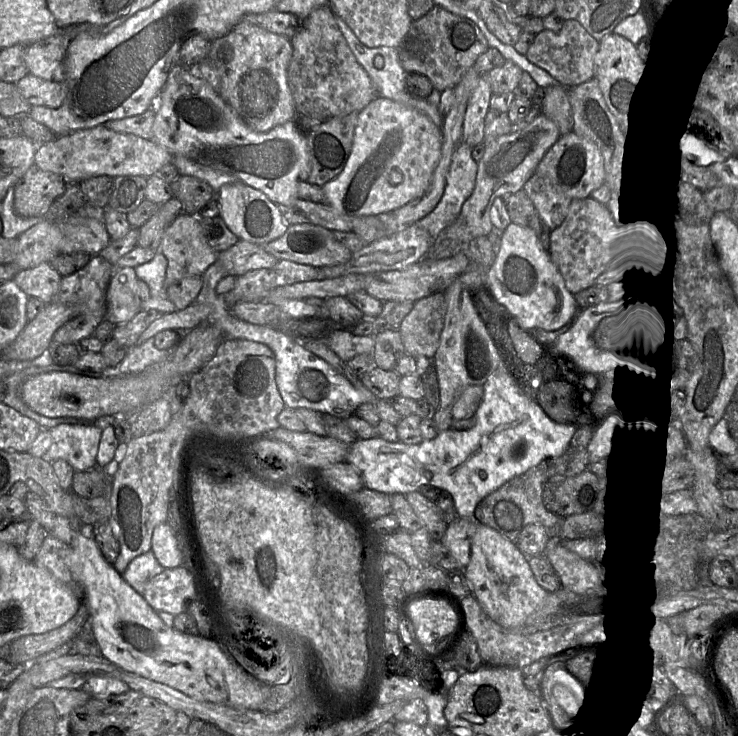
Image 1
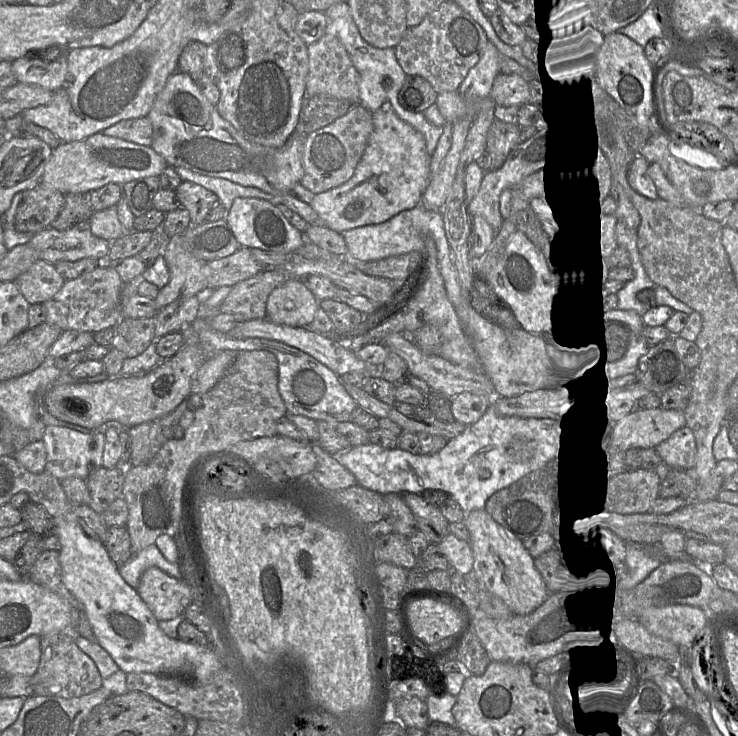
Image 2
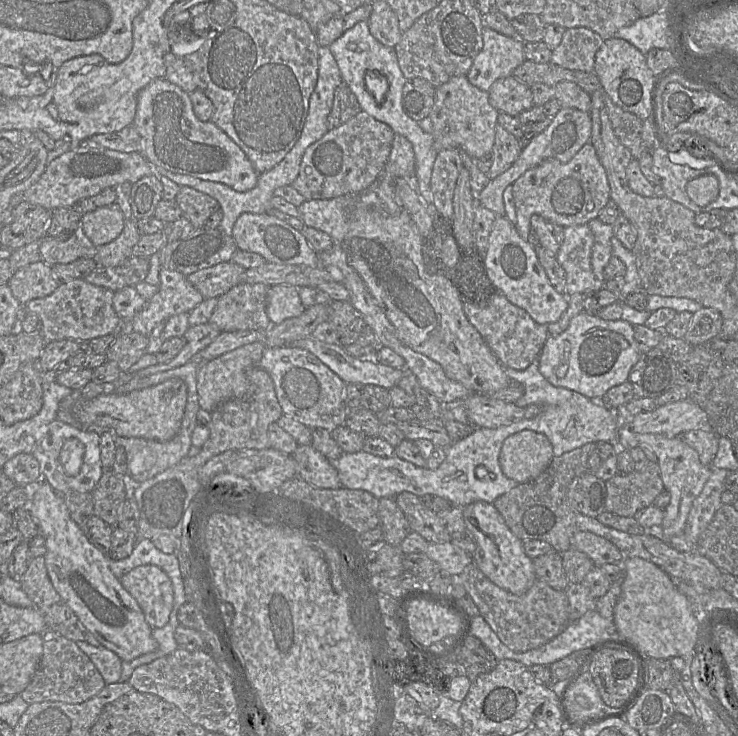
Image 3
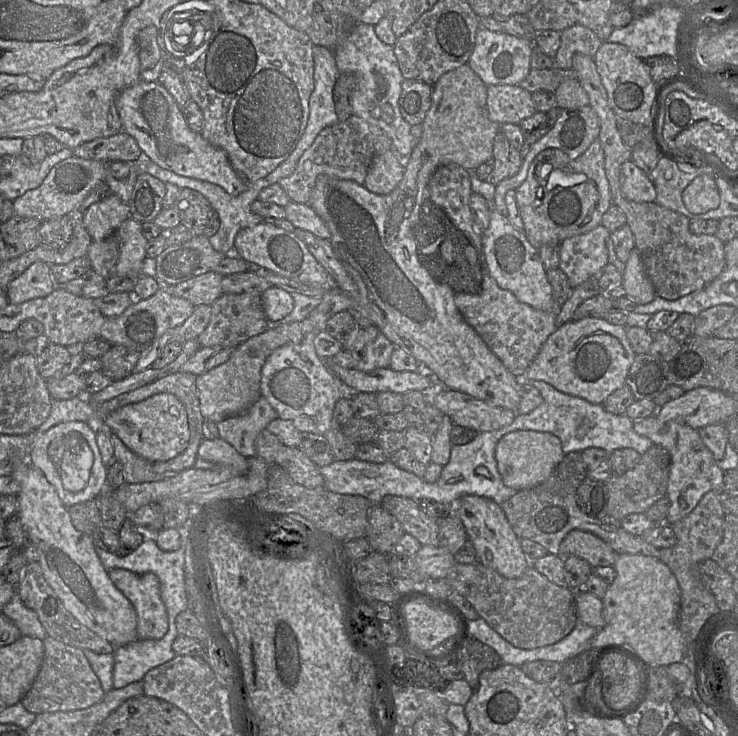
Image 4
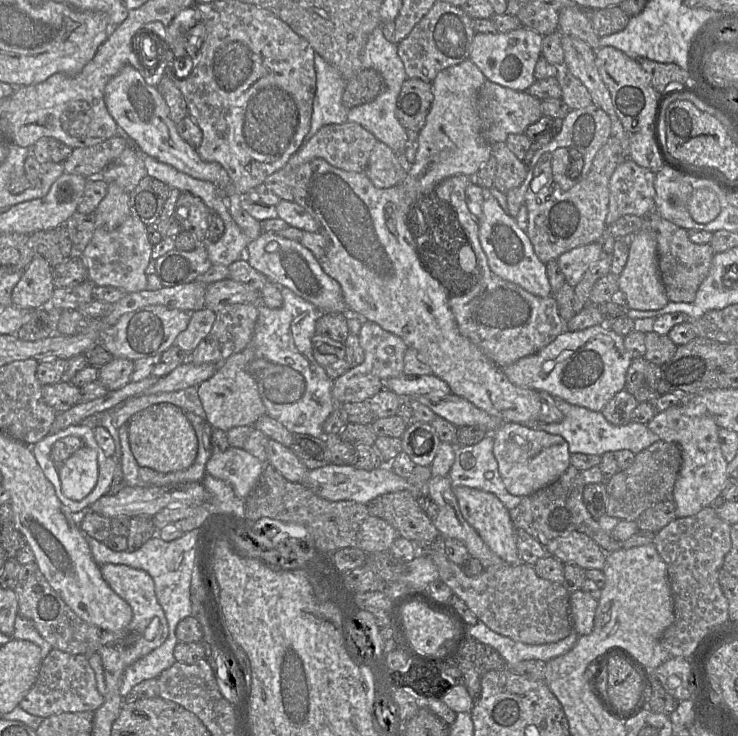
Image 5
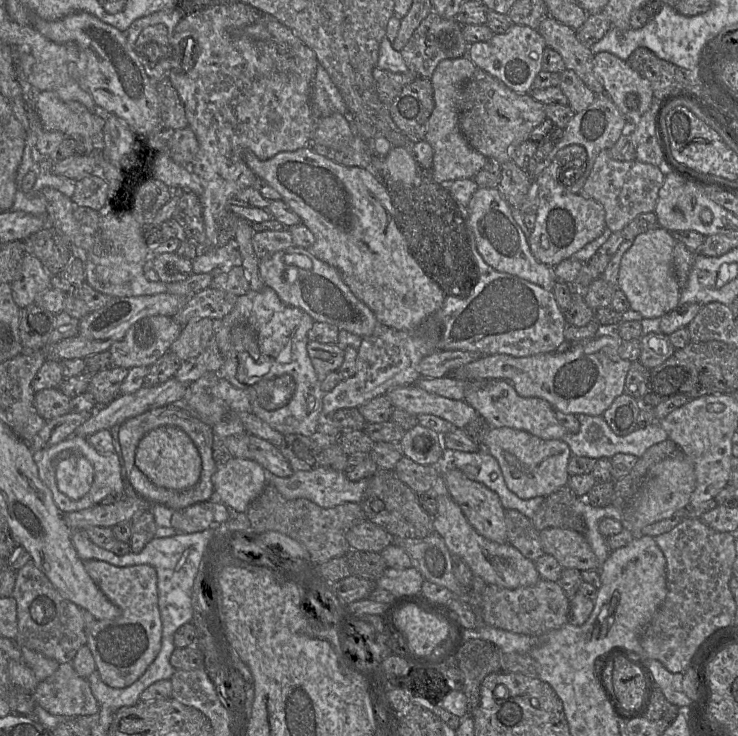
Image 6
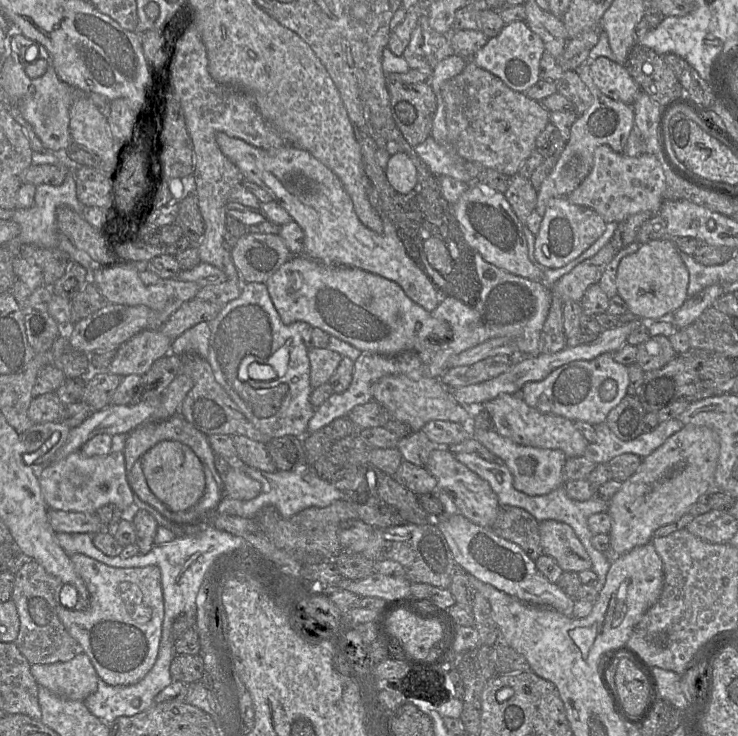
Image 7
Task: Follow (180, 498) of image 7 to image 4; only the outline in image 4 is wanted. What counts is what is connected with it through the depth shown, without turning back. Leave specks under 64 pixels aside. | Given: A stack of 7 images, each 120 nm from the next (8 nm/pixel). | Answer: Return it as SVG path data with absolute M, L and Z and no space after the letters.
M159 393L141 402L123 406L105 418L104 426L114 432L137 455L164 462L181 454L190 439L190 429L183 403L171 393Z

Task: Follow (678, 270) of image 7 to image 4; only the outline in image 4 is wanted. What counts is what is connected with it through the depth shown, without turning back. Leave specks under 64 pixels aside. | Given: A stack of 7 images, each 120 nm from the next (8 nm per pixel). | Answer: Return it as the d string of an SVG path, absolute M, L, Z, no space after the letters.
M636 247L631 251L630 257L625 263L622 286L626 296L637 305L647 304L657 296Z

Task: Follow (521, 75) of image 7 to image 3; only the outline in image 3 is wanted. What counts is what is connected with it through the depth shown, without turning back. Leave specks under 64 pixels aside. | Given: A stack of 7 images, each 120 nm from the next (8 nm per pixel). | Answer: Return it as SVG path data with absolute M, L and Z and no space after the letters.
M490 28L483 29L483 47L466 75L475 87L489 91L499 78L512 75L525 60L524 43L519 38L504 36Z

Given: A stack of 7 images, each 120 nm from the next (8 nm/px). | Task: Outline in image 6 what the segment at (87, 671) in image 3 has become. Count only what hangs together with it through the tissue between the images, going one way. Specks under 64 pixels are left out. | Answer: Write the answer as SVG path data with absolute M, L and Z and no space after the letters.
M71 662L59 664L52 675L37 684L32 697L54 716L97 715L100 710L88 679L79 676Z

